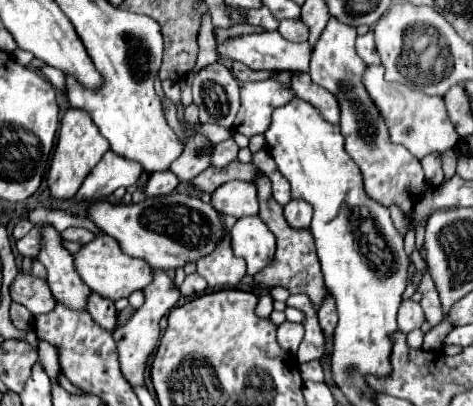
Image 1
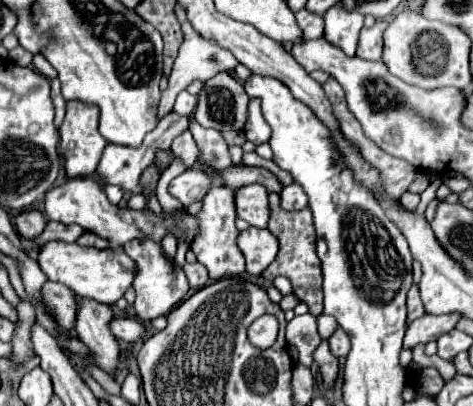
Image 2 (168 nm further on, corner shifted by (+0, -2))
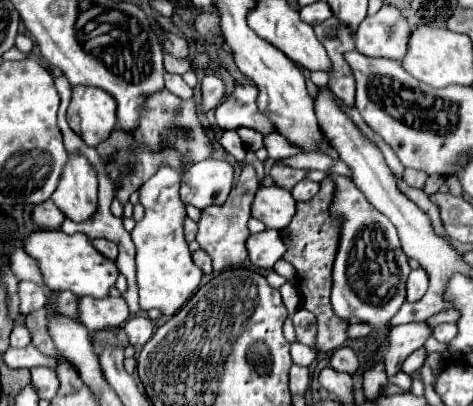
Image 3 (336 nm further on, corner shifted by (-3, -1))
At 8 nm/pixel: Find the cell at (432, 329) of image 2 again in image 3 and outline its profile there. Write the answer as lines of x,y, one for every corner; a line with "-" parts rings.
424,322
394,326
388,332
388,342
382,344
380,352
376,354
376,360
384,360
386,376
390,378
398,374
406,356
410,356
420,346
424,346
428,336
430,336
430,328

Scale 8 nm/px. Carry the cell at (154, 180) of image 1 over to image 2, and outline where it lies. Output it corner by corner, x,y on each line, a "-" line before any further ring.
187,169
183,175
175,177
169,185
169,193
179,199
185,207
201,201
211,187
211,179
201,169

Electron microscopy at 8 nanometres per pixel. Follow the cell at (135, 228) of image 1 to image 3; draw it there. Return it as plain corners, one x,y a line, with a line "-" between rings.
68,154
60,184
52,194
52,200
70,220
88,220
98,202
98,176
84,154

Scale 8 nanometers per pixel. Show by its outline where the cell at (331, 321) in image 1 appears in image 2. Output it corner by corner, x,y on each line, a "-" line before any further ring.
337,327
335,333
329,337
329,347
335,357
345,357
345,353
349,353
349,337
341,327

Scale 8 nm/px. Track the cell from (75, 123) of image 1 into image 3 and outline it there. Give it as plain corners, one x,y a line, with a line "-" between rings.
76,86
68,106
70,128
88,144
106,140
116,126
116,100
102,88

